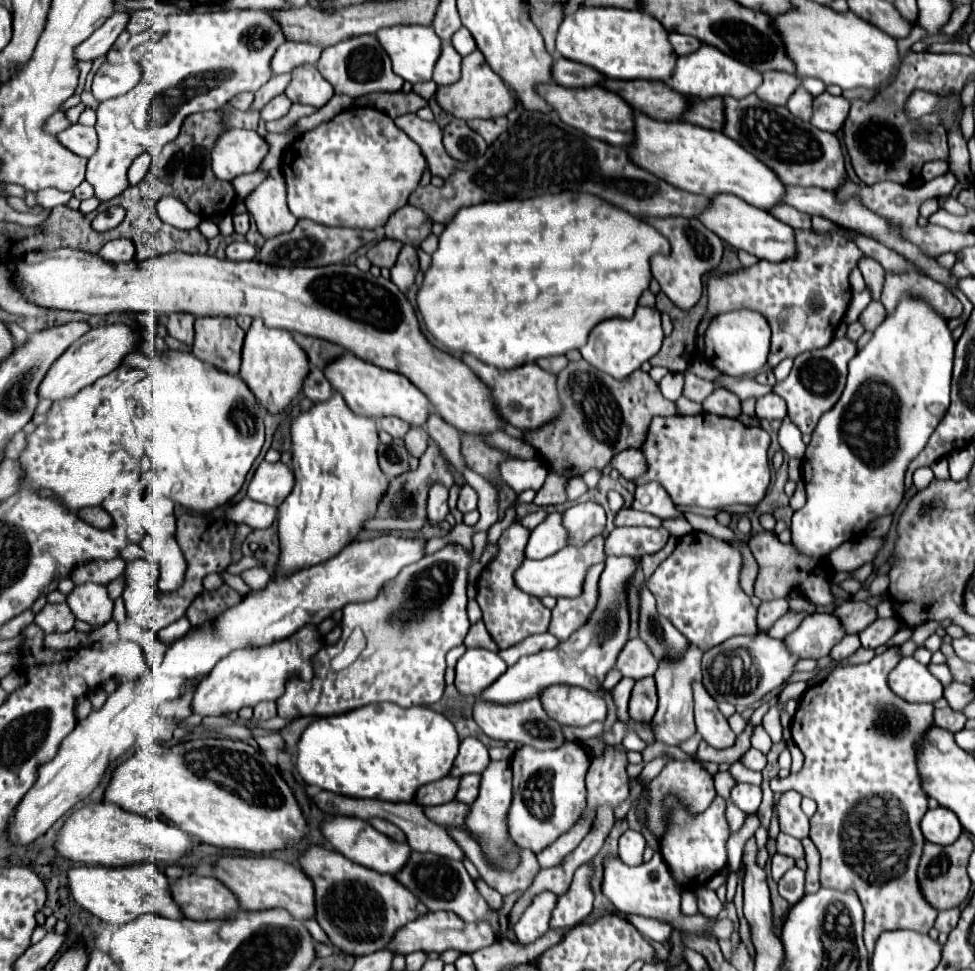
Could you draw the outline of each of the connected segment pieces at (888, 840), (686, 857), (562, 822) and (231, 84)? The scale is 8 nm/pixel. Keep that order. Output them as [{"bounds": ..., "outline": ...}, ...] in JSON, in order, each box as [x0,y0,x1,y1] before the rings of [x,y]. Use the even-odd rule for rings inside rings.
[{"bounds":[780,648,938,952],"outline":[[[890,648],[868,664],[836,668],[824,682],[810,686],[790,726],[792,740],[804,754],[804,768],[780,780],[780,786],[786,790],[792,788],[818,804],[816,814],[810,818],[810,840],[820,852],[820,886],[856,892],[864,908],[864,942],[868,952],[874,952],[878,936],[886,930],[910,928],[928,934],[938,916],[938,910],[926,904],[916,876],[926,842],[920,832],[920,820],[928,810],[928,796],[920,786],[916,770],[916,746],[934,724],[934,706],[908,704],[888,688],[888,674],[898,662],[898,648]]]},{"bounds":[660,796,730,891],"outline":[[[716,796],[710,808],[702,812],[702,816],[698,814],[694,818],[682,812],[682,808],[674,798],[670,798],[668,804],[672,804],[674,810],[672,810],[672,822],[668,826],[670,830],[660,840],[660,854],[666,860],[670,872],[674,872],[672,876],[676,883],[684,890],[693,891],[694,886],[705,885],[712,876],[726,866],[726,840],[730,836],[730,826],[724,816],[726,802],[720,796]]]},{"bounds":[508,742,590,854],"outline":[[[566,742],[562,748],[544,750],[544,752],[530,746],[522,746],[520,750],[516,750],[512,758],[514,800],[508,814],[508,824],[510,824],[510,836],[520,848],[530,848],[534,854],[538,854],[578,822],[578,816],[582,816],[586,806],[584,778],[586,778],[588,766],[590,766],[588,752],[578,742]]]},{"bounds":[86,10,286,202],"outline":[[[246,10],[246,12],[208,12],[208,14],[174,14],[168,18],[170,30],[156,42],[144,42],[134,50],[134,60],[142,68],[140,82],[126,94],[110,98],[98,104],[96,108],[96,132],[100,146],[94,156],[88,158],[86,180],[94,186],[94,196],[100,202],[108,202],[120,196],[128,188],[126,172],[132,160],[150,146],[164,146],[176,140],[180,126],[186,116],[206,110],[222,108],[230,98],[240,92],[256,92],[272,76],[270,56],[276,48],[286,42],[280,26],[266,16],[264,10]]]}]

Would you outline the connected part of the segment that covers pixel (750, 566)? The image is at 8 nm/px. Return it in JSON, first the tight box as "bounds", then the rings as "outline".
{"bounds":[731,543,758,596],"outline":[[[731,543],[731,545],[740,550],[743,557],[744,563],[740,574],[740,585],[746,594],[753,596],[754,584],[758,575],[758,564],[747,544]]]}

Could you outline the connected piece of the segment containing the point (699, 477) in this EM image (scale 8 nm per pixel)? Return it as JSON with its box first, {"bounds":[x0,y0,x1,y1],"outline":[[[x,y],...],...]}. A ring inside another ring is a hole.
{"bounds":[634,412,770,510],"outline":[[[706,412],[696,416],[654,416],[648,438],[640,448],[646,458],[646,472],[634,484],[658,482],[678,506],[700,506],[708,510],[730,504],[756,506],[770,484],[768,448],[770,434],[764,428],[744,426],[734,418]]]}

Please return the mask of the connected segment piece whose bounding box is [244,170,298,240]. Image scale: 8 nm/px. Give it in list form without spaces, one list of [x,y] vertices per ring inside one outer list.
[[[270,170],[268,178],[244,202],[266,240],[290,232],[298,222],[286,206],[286,182],[280,170]]]

